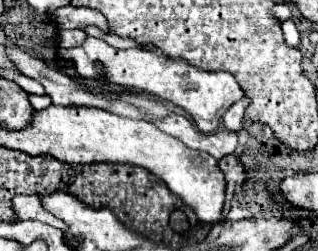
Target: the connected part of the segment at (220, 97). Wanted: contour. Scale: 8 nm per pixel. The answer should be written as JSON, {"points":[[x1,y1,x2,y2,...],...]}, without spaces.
{"points":[[91,38,77,46,61,52,63,58,69,58,75,62,77,72,81,78,91,78,91,80,107,80,113,84,119,84,123,88,133,88,133,90,145,90,151,92,163,100,169,100,183,110,187,110,197,128,201,132,215,132,221,124,223,114,239,102,245,94,235,80,233,74,219,70,219,72,207,72,191,66,189,62,183,62,179,58,167,58,165,54,157,54,153,50,143,50,143,48,131,48,131,50,115,50,111,48,105,40]]}

